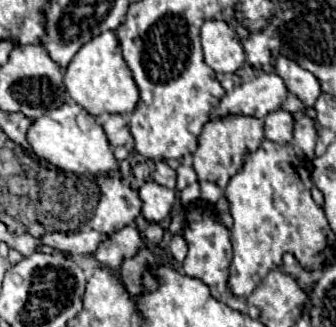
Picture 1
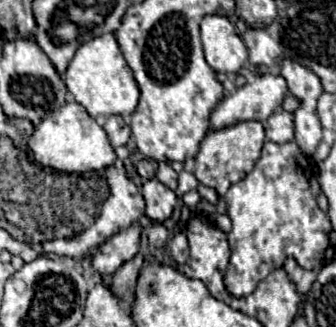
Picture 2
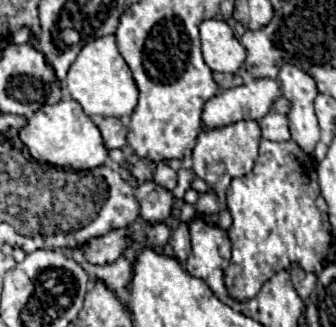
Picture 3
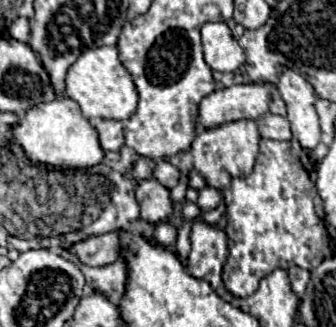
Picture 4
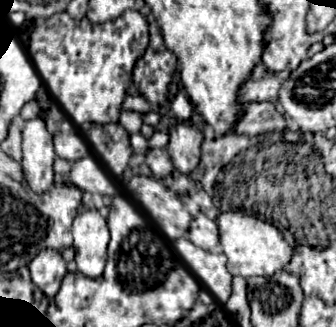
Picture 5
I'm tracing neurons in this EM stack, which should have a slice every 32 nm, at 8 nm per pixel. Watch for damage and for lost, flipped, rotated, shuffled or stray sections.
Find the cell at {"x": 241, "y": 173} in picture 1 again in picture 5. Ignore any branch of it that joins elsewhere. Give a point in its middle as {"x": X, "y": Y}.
{"x": 83, "y": 69}

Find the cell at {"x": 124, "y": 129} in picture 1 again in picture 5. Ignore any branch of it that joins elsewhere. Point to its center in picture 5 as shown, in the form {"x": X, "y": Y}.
{"x": 204, "y": 232}

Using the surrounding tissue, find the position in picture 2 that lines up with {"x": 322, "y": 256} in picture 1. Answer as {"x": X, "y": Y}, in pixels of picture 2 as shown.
{"x": 321, "y": 256}

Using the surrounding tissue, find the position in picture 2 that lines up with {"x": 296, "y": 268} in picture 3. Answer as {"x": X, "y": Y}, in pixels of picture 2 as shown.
{"x": 294, "y": 267}

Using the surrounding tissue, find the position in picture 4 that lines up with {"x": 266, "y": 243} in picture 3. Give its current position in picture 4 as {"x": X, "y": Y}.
{"x": 263, "y": 239}

